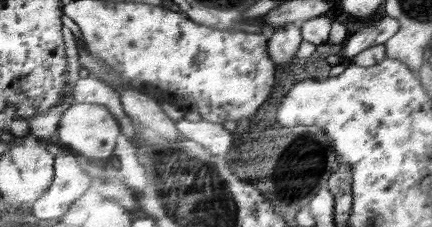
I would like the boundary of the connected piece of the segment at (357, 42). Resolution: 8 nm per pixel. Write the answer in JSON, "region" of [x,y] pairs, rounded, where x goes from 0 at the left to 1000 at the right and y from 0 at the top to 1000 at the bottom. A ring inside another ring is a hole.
{"region":[[[898,70],[838,88],[833,119],[799,176],[789,278],[808,278],[826,238],[854,216],[868,194],[889,194],[900,163],[924,132],[926,106],[914,79]]]}

